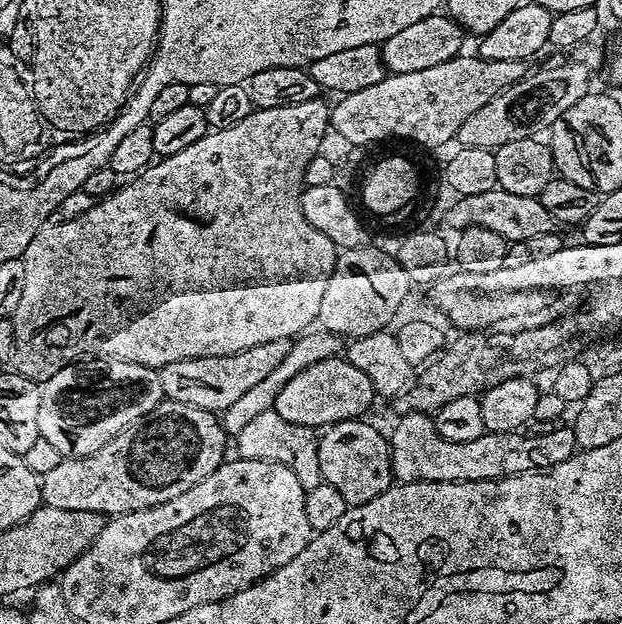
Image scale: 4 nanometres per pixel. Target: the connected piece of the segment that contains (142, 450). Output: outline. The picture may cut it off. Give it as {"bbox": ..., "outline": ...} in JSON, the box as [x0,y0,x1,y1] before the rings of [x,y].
{"bbox":[41,403,229,517],"outline":[[[176,403],[164,415],[156,414],[115,436],[100,451],[80,459],[64,457],[57,469],[41,476],[42,502],[53,509],[66,511],[95,511],[104,517],[127,515],[130,511],[144,511],[181,497],[201,481],[205,481],[225,461],[229,435],[223,429],[220,416],[193,405]]]}

